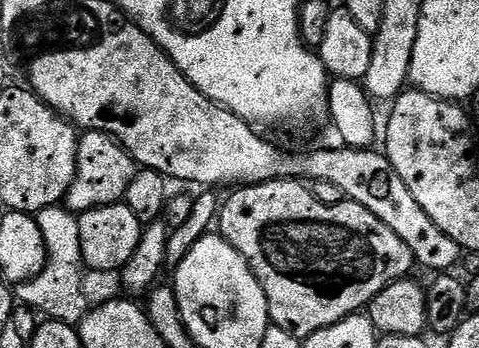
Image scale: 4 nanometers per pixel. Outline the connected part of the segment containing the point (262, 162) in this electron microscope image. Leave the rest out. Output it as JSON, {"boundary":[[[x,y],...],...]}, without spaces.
{"boundary":[[[125,22],[122,28],[117,28],[114,32],[106,31],[93,52],[65,52],[65,56],[45,56],[45,60],[30,59],[27,66],[29,76],[33,79],[32,91],[46,104],[60,112],[78,129],[106,132],[133,155],[141,168],[160,172],[170,181],[186,180],[189,184],[205,184],[201,186],[244,186],[262,184],[268,180],[335,182],[335,186],[343,190],[345,199],[353,200],[359,206],[371,210],[371,214],[375,214],[379,222],[391,226],[391,230],[395,230],[395,234],[399,234],[399,238],[407,242],[407,250],[411,250],[414,261],[420,267],[422,264],[423,267],[430,268],[430,273],[448,273],[463,257],[459,242],[455,242],[455,238],[447,238],[447,234],[443,234],[443,230],[439,230],[439,226],[435,226],[435,222],[427,218],[427,210],[423,210],[423,206],[415,202],[411,190],[407,190],[407,182],[399,178],[384,151],[336,146],[337,148],[317,148],[314,152],[284,152],[283,149],[268,144],[250,121],[239,118],[231,110],[208,100],[198,88],[193,87],[192,82],[174,66],[172,58],[132,22]]]}

